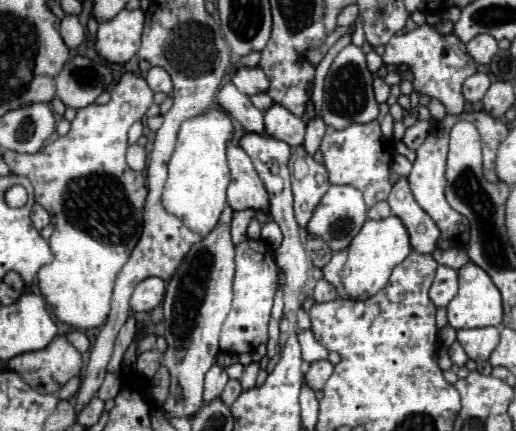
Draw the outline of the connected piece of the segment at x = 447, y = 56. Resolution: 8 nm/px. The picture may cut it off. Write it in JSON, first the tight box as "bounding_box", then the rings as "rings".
{"bounding_box":[383,24,477,114],"rings":[[[423,24],[423,26],[417,26],[415,30],[411,32],[401,32],[401,34],[395,34],[389,44],[385,46],[385,54],[383,54],[383,62],[385,64],[405,64],[411,72],[413,72],[413,88],[419,96],[429,96],[429,98],[437,98],[445,108],[447,108],[447,114],[461,114],[463,108],[465,108],[465,100],[463,100],[463,94],[461,94],[461,86],[465,82],[465,78],[473,76],[477,72],[477,64],[475,60],[471,60],[471,56],[467,56],[467,50],[465,50],[465,44],[455,36],[455,34],[439,34],[433,26],[429,24]]]}

